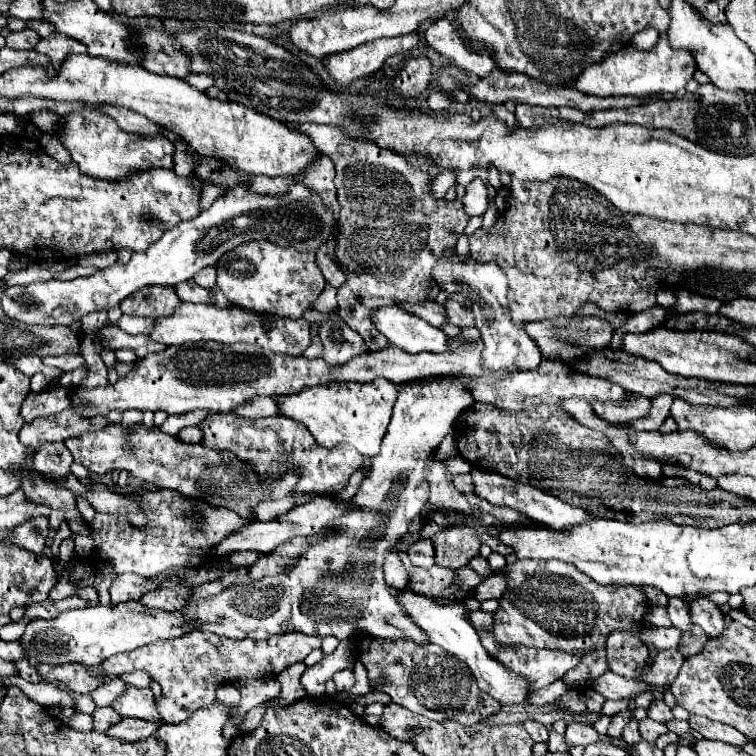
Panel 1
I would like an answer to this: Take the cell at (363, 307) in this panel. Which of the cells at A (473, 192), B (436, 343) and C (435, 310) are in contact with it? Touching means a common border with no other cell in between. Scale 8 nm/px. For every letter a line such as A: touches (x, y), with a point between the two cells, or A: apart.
A: touches (464, 208)
B: touches (375, 325)
C: touches (417, 302)

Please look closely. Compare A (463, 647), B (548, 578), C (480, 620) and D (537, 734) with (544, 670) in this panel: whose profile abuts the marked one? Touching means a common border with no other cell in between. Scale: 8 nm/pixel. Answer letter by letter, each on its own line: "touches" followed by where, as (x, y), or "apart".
A: touches (502, 663)
B: touches (542, 648)
C: touches (484, 631)
D: apart

